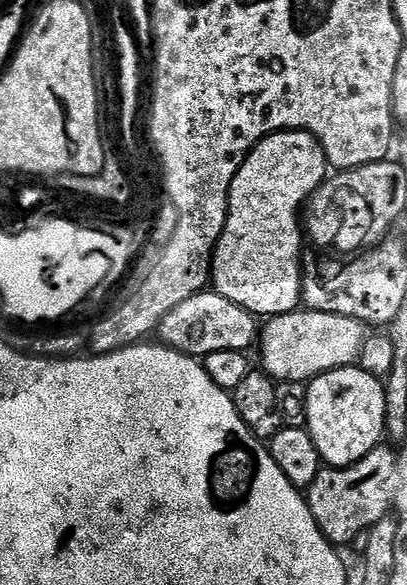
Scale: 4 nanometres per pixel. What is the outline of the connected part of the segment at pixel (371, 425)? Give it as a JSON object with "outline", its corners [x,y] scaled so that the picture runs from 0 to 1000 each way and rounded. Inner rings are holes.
{"outline":[[[882,626],[826,629],[757,651],[754,663],[747,723],[806,798],[857,800],[939,757],[951,701],[939,644],[902,639]]]}

